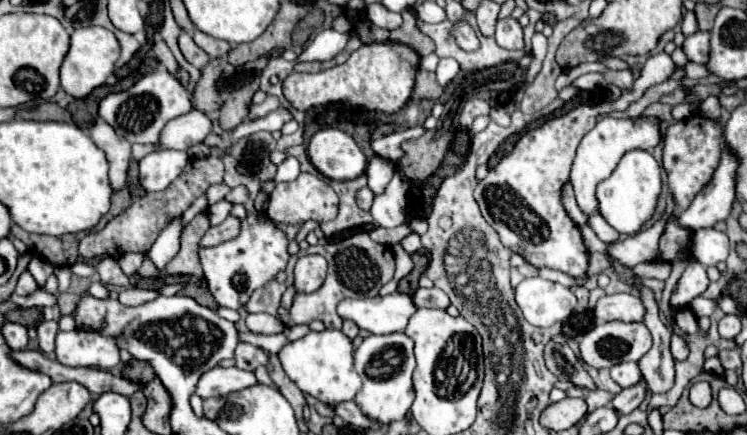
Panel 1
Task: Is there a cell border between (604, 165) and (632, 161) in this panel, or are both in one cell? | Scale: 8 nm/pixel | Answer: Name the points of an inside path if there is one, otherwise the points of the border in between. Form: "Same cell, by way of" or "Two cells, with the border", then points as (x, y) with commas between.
Two cells, with the border (606, 220), (601, 215), (598, 215), (597, 212), (597, 186), (611, 176), (619, 165), (621, 158), (627, 152), (641, 149), (655, 154)

